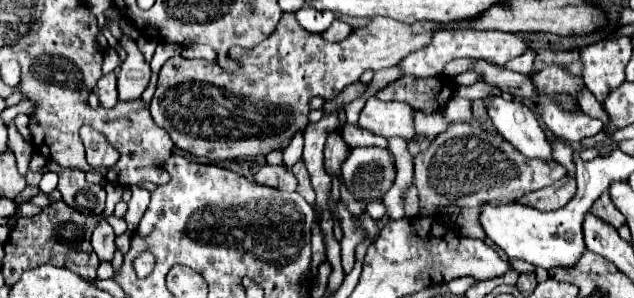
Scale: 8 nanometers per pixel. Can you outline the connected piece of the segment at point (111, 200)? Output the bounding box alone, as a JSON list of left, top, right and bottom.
[103,183,124,217]

